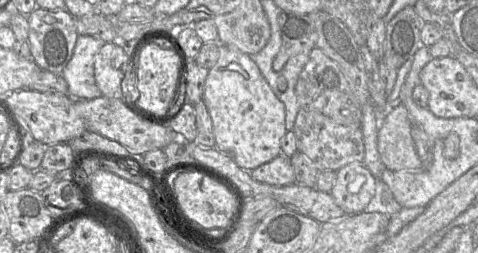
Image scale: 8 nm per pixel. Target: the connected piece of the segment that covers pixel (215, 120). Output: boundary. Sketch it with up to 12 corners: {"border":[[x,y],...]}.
{"border":[[220,44],[203,101],[216,147],[252,171],[281,154],[285,106]]}

